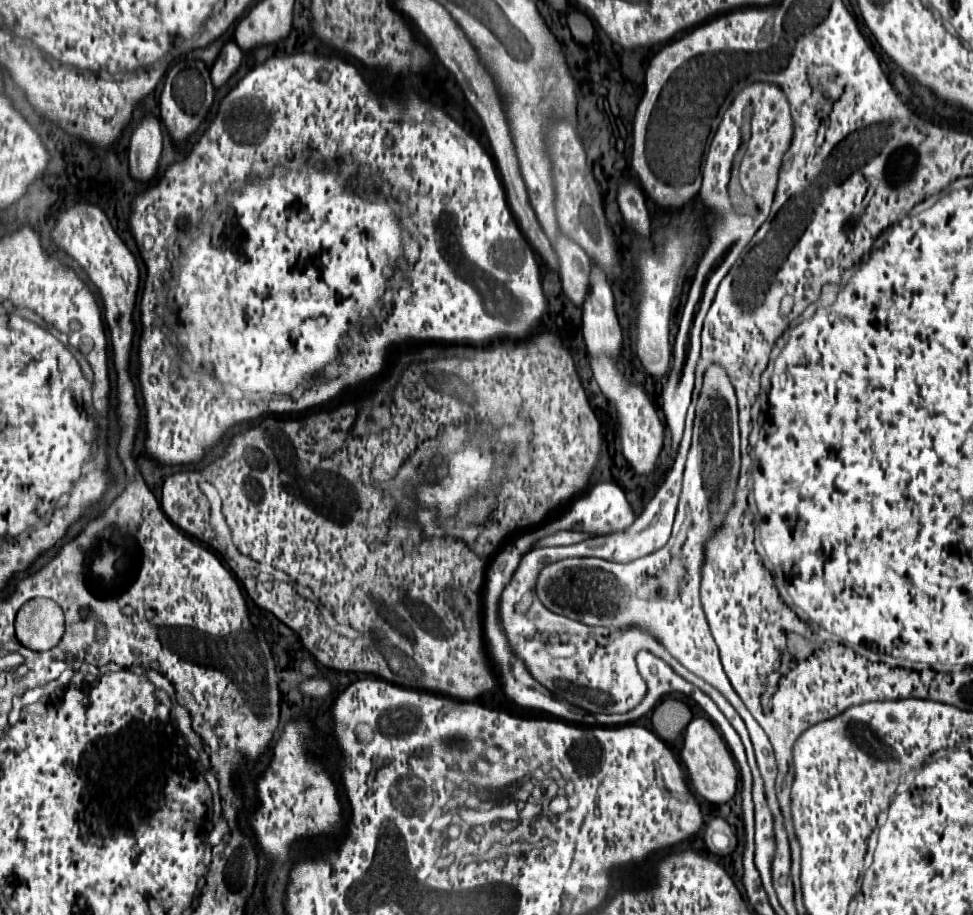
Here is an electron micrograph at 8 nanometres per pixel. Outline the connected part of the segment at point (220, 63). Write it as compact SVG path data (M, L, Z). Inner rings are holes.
M228 42L212 66L210 78L214 88L222 88L230 80L230 76L238 70L240 62L242 62L242 50L236 46L236 42Z

